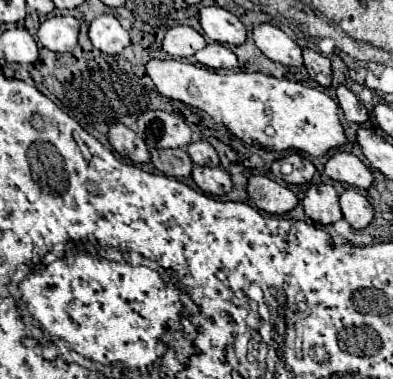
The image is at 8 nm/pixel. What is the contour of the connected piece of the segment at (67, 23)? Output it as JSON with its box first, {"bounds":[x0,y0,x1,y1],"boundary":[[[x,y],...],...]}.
{"bounds":[37,16,79,52],"boundary":[[[51,16],[41,22],[37,32],[39,42],[51,52],[71,52],[77,46],[79,22],[73,16]]]}

